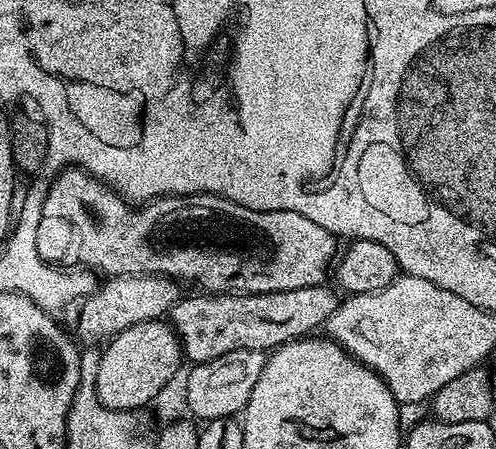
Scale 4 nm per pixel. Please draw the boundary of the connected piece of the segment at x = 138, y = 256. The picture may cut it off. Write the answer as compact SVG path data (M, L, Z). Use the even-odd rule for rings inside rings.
M67 166L55 176L58 177L49 181L44 198L36 246L41 260L67 270L81 266L86 270L97 270L106 278L147 272L153 276L170 276L187 285L195 284L198 287L195 289L206 294L268 294L326 284L326 275L329 272L331 275L332 265L340 252L339 237L292 210L248 210L248 206L240 206L222 196L210 196L207 192L198 196L160 196L135 206L83 168Z

